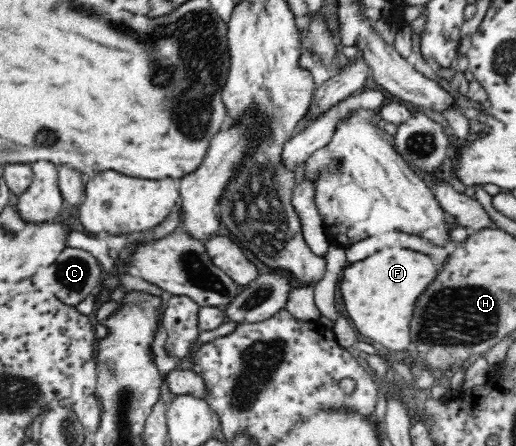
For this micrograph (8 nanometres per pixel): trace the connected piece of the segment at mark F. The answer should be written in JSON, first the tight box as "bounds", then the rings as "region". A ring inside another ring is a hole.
{"bounds":[338,249,437,354],"region":[[[409,249],[379,251],[345,267],[338,289],[359,338],[387,354],[407,349],[410,346],[409,321],[415,299],[425,291],[435,275],[437,269],[426,254]]]}

